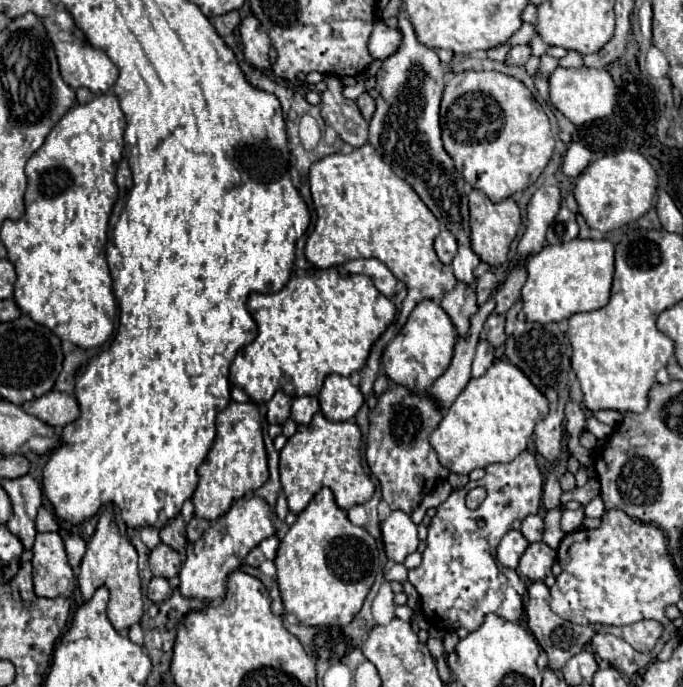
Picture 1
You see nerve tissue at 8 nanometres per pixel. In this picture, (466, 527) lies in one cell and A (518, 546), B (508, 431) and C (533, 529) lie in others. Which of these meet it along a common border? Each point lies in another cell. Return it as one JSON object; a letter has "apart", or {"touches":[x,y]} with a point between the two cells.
{"A":{"touches":[496,553]},"B":{"touches":[508,461]},"C":{"touches":[529,514]}}

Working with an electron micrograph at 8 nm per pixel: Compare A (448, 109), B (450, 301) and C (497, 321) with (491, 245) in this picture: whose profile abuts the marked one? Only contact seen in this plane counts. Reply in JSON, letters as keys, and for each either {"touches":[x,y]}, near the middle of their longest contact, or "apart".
{"A":{"touches":[488,197]},"B":"apart","C":"apart"}

